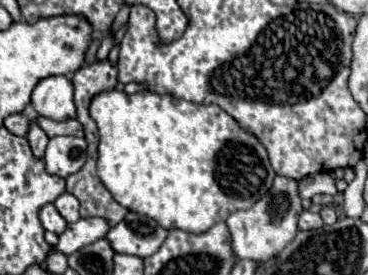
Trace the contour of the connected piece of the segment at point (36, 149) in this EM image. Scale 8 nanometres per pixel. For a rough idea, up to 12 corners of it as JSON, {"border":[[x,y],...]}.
{"border":[[31,123],[27,139],[37,159],[45,153],[49,137]]}

